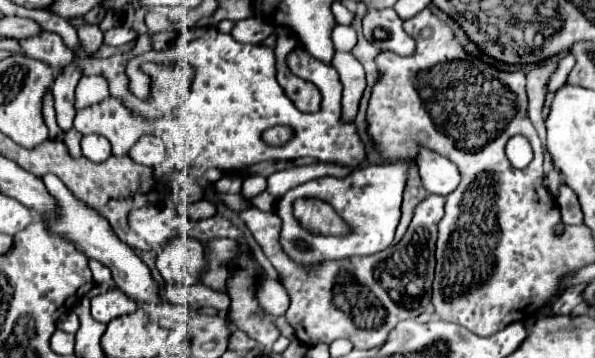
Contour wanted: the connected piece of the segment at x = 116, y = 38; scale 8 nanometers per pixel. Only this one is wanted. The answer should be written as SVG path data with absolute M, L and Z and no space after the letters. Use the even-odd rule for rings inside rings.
M116 26L116 28L110 28L104 32L104 44L110 44L110 46L122 46L132 40L136 40L134 30L126 28L126 26Z

